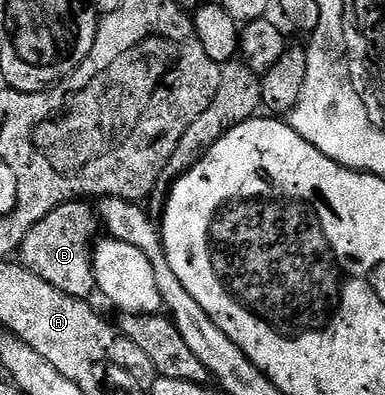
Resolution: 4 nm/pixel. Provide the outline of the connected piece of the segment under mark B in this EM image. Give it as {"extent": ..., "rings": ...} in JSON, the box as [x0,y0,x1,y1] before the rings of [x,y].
{"extent":[19,204,97,299],"rings":[[[84,204],[60,205],[39,224],[31,227],[21,244],[19,261],[26,269],[39,275],[43,283],[51,283],[51,287],[63,295],[89,299],[97,288],[97,281],[93,277],[93,221],[81,205]]]}

